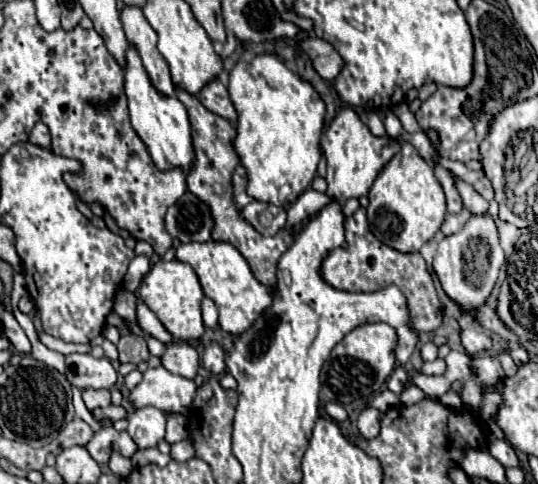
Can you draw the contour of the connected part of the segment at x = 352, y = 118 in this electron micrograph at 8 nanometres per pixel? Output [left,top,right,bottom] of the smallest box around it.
[321,107,435,201]

